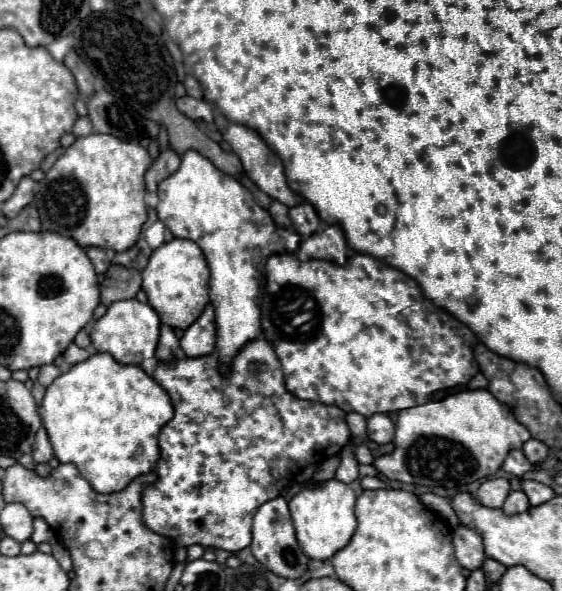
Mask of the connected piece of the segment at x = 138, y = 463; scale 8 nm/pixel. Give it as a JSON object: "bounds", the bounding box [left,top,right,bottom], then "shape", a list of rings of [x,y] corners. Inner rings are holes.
{"bounds":[41,354,173,494],"shape":[[[93,354],[93,356],[87,358],[85,362],[73,364],[69,372],[61,374],[59,378],[55,378],[53,384],[47,388],[41,408],[43,408],[41,420],[43,420],[43,426],[45,426],[47,434],[49,434],[49,440],[51,440],[51,444],[53,444],[53,452],[55,452],[57,460],[63,462],[63,464],[65,464],[65,462],[73,462],[73,464],[79,468],[79,472],[83,474],[83,478],[87,478],[87,482],[89,482],[97,492],[101,492],[101,494],[119,492],[119,490],[123,490],[133,478],[137,478],[139,474],[147,474],[147,472],[151,472],[151,470],[155,468],[155,464],[157,464],[157,460],[159,460],[159,442],[157,442],[159,430],[173,418],[173,406],[171,406],[169,394],[167,394],[149,374],[145,374],[143,368],[133,366],[133,364],[131,364],[131,366],[123,366],[123,364],[115,362],[115,358],[111,358],[111,354]]]}

